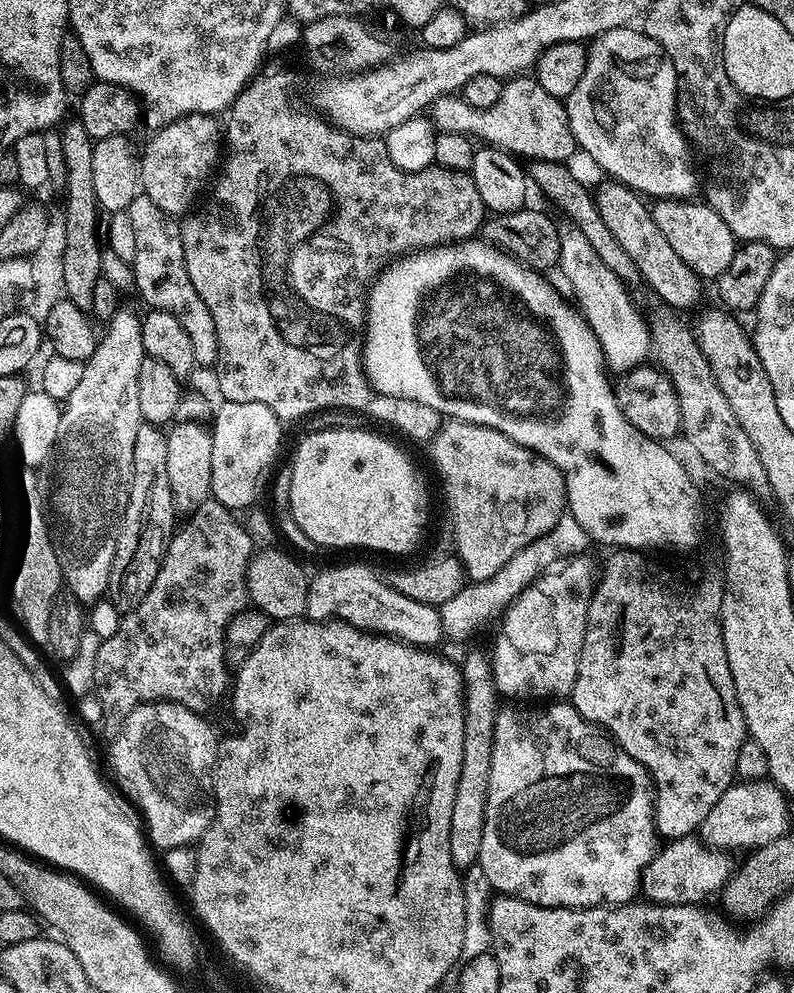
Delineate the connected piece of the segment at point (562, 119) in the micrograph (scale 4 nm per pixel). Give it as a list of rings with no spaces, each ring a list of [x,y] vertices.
[[[528,74],[509,79],[498,102],[494,102],[494,106],[489,108],[470,106],[456,94],[439,96],[432,103],[430,120],[440,132],[453,132],[475,138],[485,145],[501,148],[511,156],[523,158],[528,162],[568,162],[571,156],[577,155],[578,152],[576,140],[568,125],[565,101],[554,98],[554,94],[546,94],[539,82]]]

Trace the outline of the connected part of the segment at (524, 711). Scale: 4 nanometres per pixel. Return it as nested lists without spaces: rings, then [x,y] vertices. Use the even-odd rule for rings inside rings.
[[[548,702],[543,706],[504,706],[496,716],[494,722],[494,763],[490,766],[490,794],[486,798],[486,826],[482,826],[482,850],[478,866],[486,874],[489,885],[497,893],[506,896],[517,896],[520,900],[525,900],[531,904],[538,906],[546,906],[547,908],[595,908],[600,905],[615,906],[617,904],[630,904],[637,899],[640,878],[644,875],[644,867],[646,867],[653,856],[658,851],[658,833],[656,831],[656,823],[652,817],[652,802],[654,799],[654,789],[652,787],[652,779],[649,778],[647,770],[640,765],[634,758],[630,758],[630,754],[626,754],[626,750],[622,750],[617,746],[615,740],[608,735],[602,728],[597,728],[591,724],[586,718],[582,718],[582,714],[578,714],[578,710],[572,707],[568,702]]]

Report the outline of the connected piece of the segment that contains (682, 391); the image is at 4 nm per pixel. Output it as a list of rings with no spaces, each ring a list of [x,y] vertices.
[[[668,320],[659,326],[657,332],[651,335],[650,352],[660,371],[667,374],[674,390],[678,394],[678,410],[682,410],[680,431],[683,439],[688,439],[690,447],[696,451],[696,456],[712,472],[717,472],[724,480],[729,480],[732,486],[741,486],[757,497],[767,497],[772,491],[770,482],[766,478],[766,470],[762,470],[762,462],[758,458],[758,450],[750,438],[746,438],[746,430],[742,430],[742,422],[734,414],[726,394],[722,394],[722,386],[714,378],[714,370],[710,370],[710,362],[706,362],[706,354],[702,354],[700,343],[696,341],[696,332],[676,320]]]

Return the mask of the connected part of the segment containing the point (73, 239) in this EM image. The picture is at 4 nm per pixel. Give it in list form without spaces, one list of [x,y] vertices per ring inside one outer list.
[[[68,118],[59,129],[62,140],[63,157],[65,158],[64,207],[62,213],[66,220],[66,250],[63,251],[63,280],[66,281],[66,299],[74,306],[85,310],[91,309],[94,302],[94,285],[101,280],[102,240],[100,240],[100,216],[102,209],[94,192],[93,175],[93,139],[86,134],[79,118]]]

